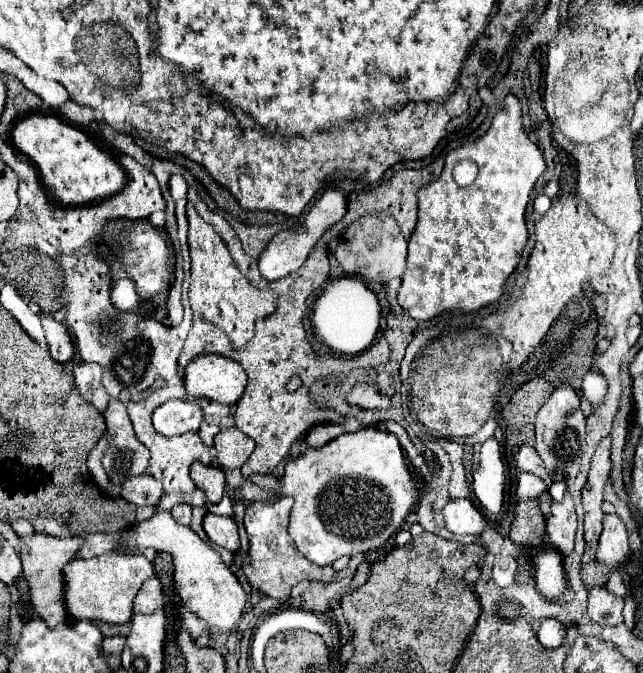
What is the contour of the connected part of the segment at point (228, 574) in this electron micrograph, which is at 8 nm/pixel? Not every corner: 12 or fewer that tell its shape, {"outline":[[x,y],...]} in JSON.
{"outline":[[154,511],[120,537],[166,551],[175,588],[210,633],[228,633],[246,593],[190,527]]}

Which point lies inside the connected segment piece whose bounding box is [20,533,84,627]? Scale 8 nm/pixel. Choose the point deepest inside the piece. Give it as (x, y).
(44, 558)

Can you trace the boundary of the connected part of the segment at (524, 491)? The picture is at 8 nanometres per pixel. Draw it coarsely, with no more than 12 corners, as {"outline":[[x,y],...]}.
{"outline":[[523,472],[517,477],[516,497],[534,499],[546,484]]}

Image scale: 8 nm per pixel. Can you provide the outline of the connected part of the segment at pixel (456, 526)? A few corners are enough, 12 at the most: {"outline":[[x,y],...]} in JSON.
{"outline":[[468,499],[444,507],[446,527],[468,535]]}

